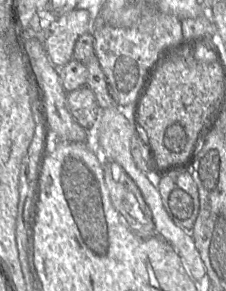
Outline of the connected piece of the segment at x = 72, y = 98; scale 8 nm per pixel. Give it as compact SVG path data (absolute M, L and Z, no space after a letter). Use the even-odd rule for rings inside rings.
M83 85L67 93L66 103L73 118L83 128L92 132L99 115L99 105L93 91Z

